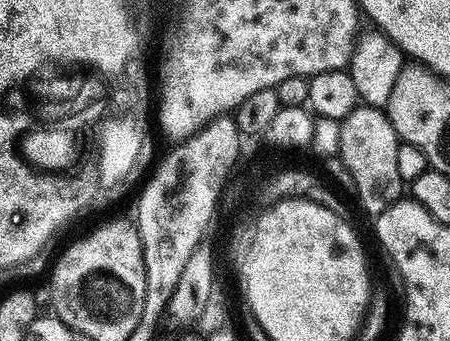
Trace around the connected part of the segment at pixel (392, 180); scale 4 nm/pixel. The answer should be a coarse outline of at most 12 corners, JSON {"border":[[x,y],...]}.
{"border":[[360,103],[340,124],[337,157],[360,207],[404,196],[400,144],[382,108]]}

